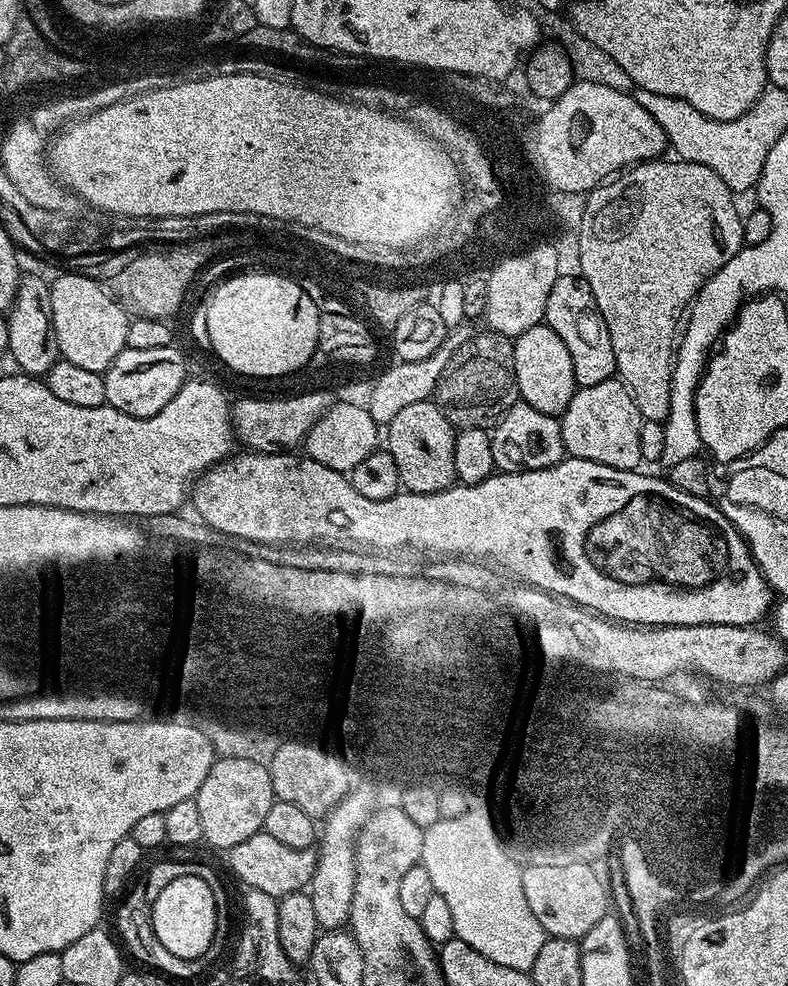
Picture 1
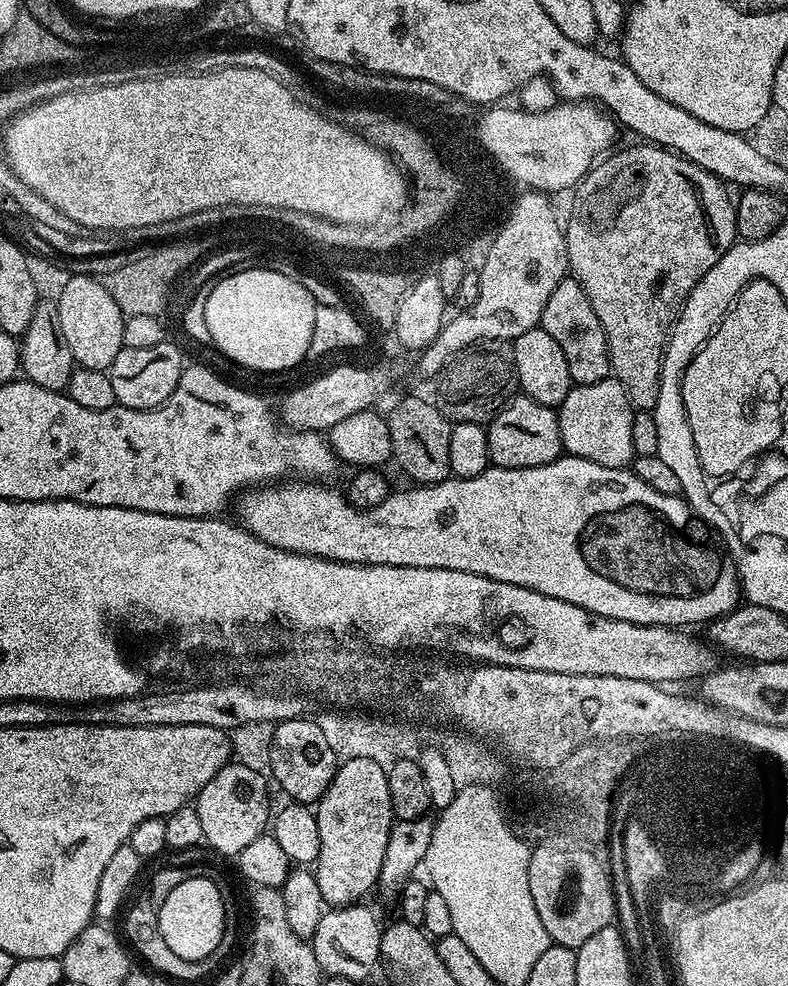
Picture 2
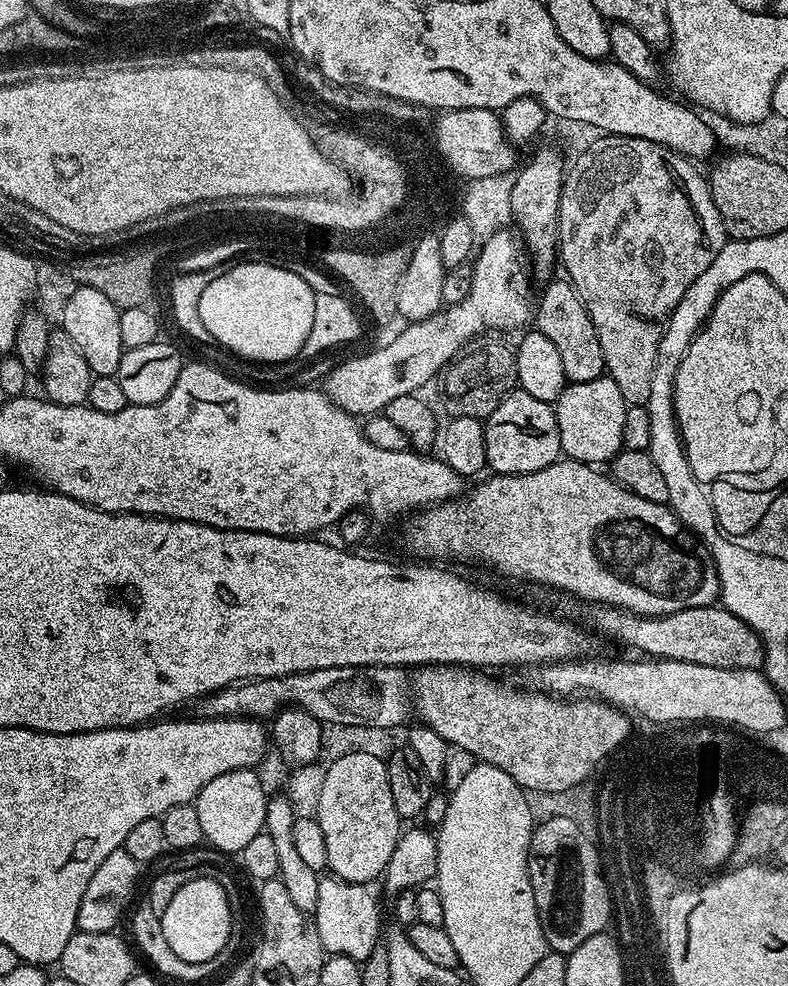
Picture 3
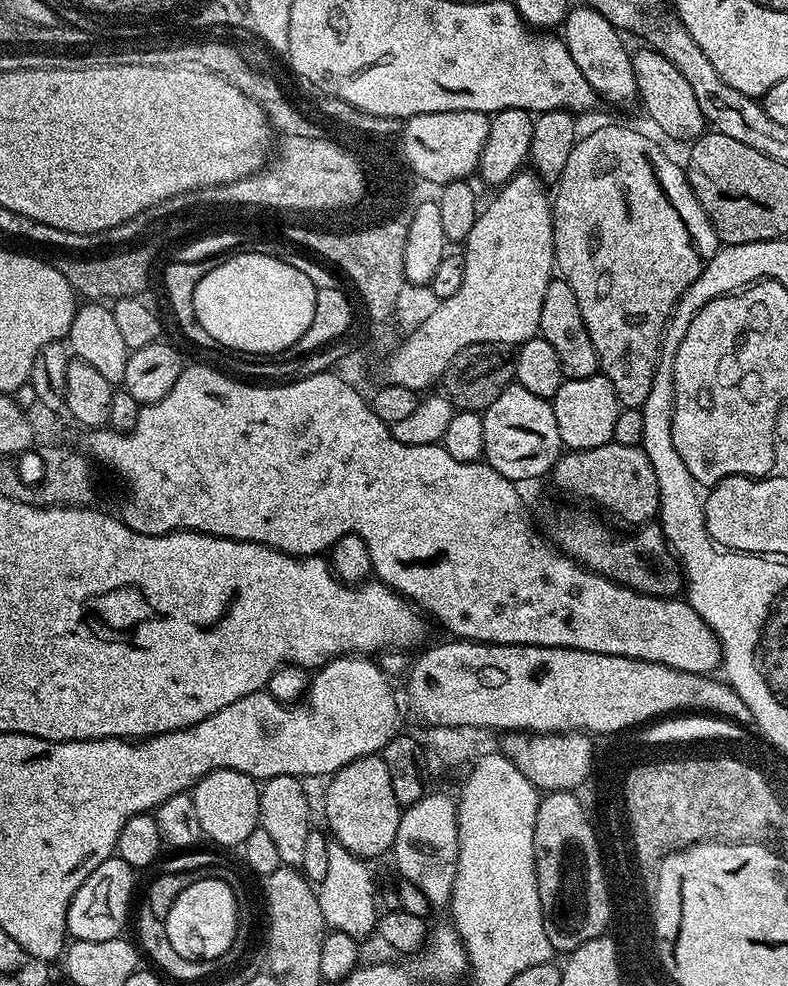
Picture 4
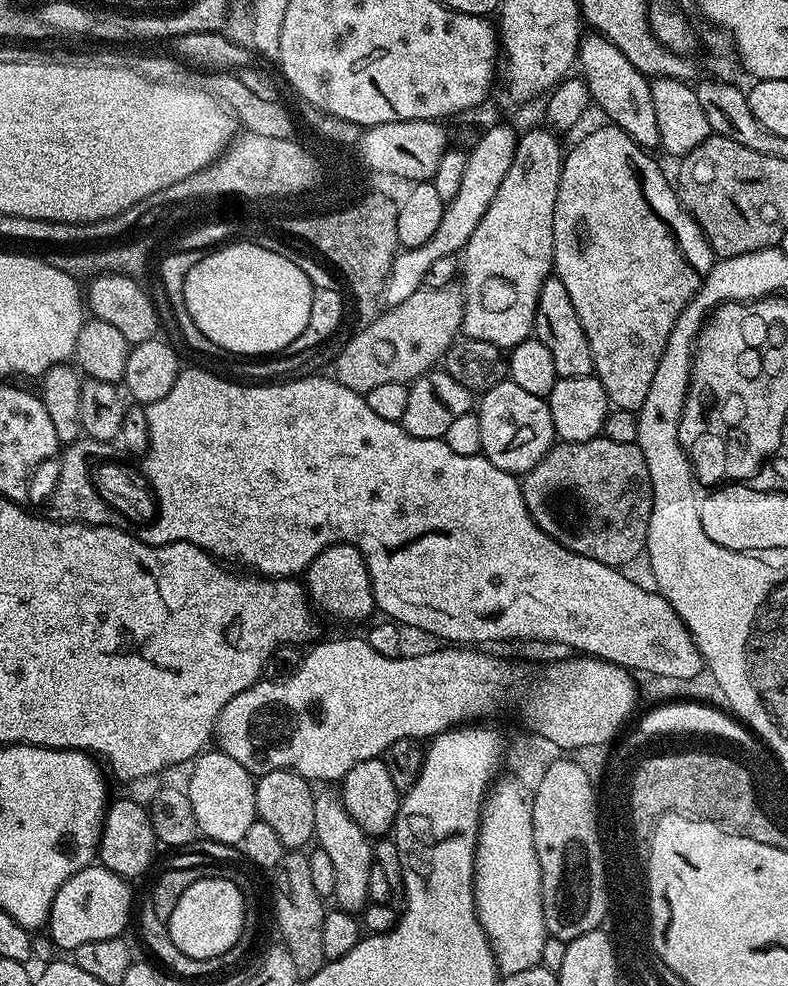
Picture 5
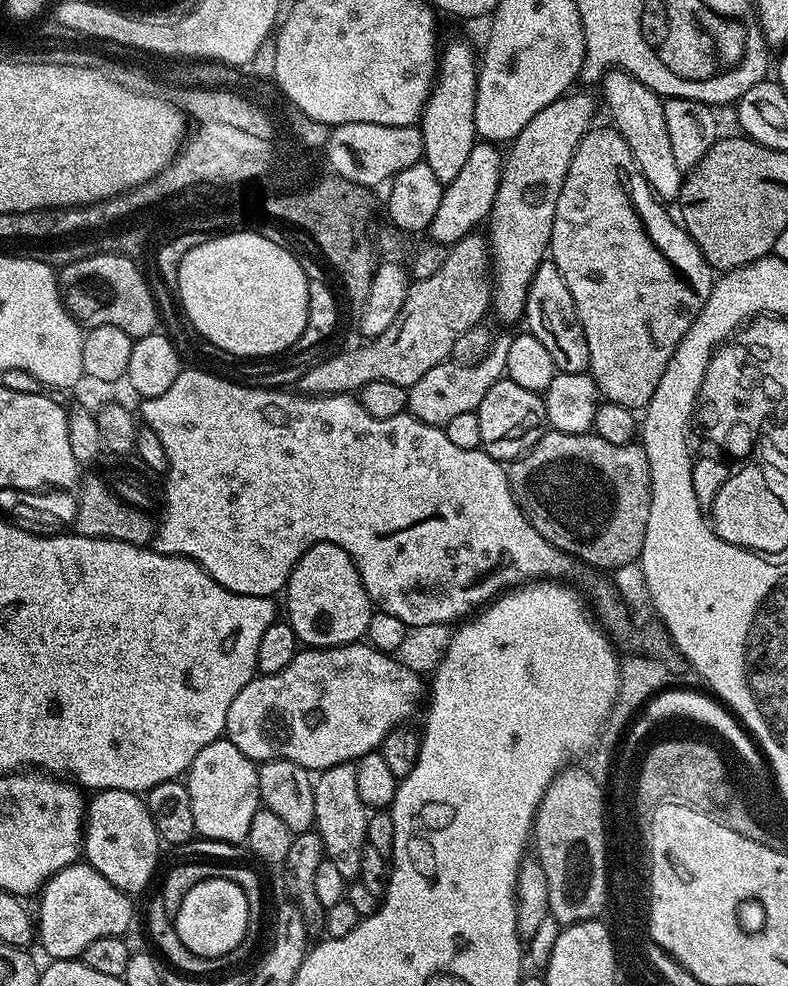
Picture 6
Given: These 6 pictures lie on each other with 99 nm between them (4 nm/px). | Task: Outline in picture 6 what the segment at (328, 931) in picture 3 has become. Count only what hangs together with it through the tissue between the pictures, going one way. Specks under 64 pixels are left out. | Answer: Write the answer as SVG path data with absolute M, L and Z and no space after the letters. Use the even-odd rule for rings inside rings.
M339 764L325 768L314 780L314 831L321 836L327 860L334 862L345 882L352 882L360 875L362 850L368 843L369 809L358 798L358 778L352 764Z

